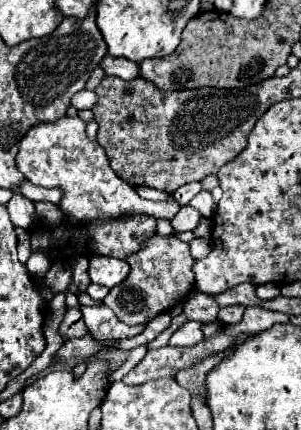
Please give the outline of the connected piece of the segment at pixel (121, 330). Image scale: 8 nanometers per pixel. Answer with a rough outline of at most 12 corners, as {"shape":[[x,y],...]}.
{"shape":[[105,304],[83,306],[93,340],[133,338],[147,324],[127,326]]}

